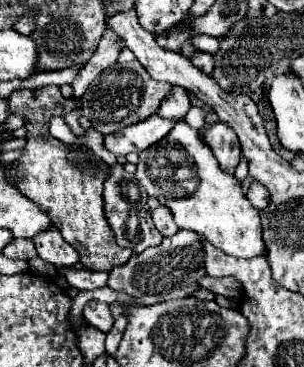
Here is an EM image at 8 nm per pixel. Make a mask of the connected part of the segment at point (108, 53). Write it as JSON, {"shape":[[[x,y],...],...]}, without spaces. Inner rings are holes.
{"shape":[[[106,24],[106,32],[102,36],[102,42],[98,44],[94,56],[86,62],[86,66],[78,72],[76,80],[72,82],[72,90],[74,90],[74,98],[80,98],[86,88],[90,86],[90,82],[110,64],[114,64],[122,52],[124,44],[120,42],[120,36]]]}

